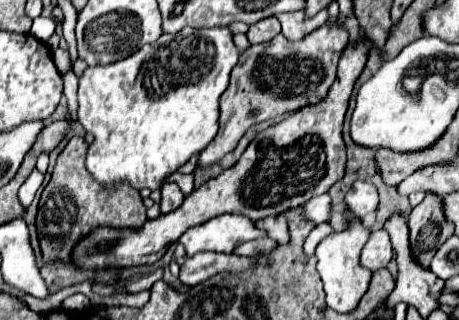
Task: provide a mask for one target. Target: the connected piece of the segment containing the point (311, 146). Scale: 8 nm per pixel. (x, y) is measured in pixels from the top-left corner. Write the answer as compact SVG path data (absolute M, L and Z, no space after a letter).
M365 42L347 46L341 62L337 80L333 82L325 100L315 106L305 106L297 114L285 118L277 126L271 126L255 136L235 166L211 178L201 188L185 196L183 204L169 214L161 214L137 230L97 226L87 236L79 238L71 252L71 264L81 270L105 270L105 268L131 268L141 264L157 262L179 236L201 222L221 214L241 214L253 222L267 216L277 216L287 210L301 206L313 196L325 194L337 180L343 178L345 170L345 142L343 142L343 120L347 102L357 76L367 62L369 46Z

